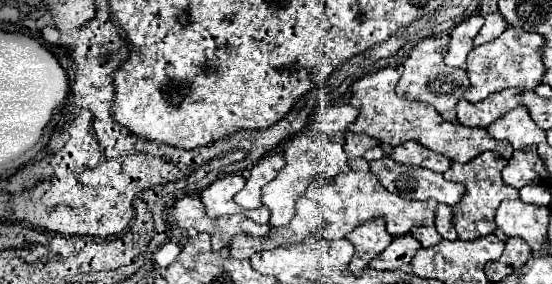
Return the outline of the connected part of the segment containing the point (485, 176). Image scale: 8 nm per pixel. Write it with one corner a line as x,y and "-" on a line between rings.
480,153
468,163
454,163
446,173
444,179
448,181
460,181
466,185
466,193
458,205
452,205
452,221
458,231
460,239
476,239
482,235
494,233
494,211
504,199
518,199
518,189
506,187
506,183
500,177
500,171
504,169
506,159
498,157
496,153

